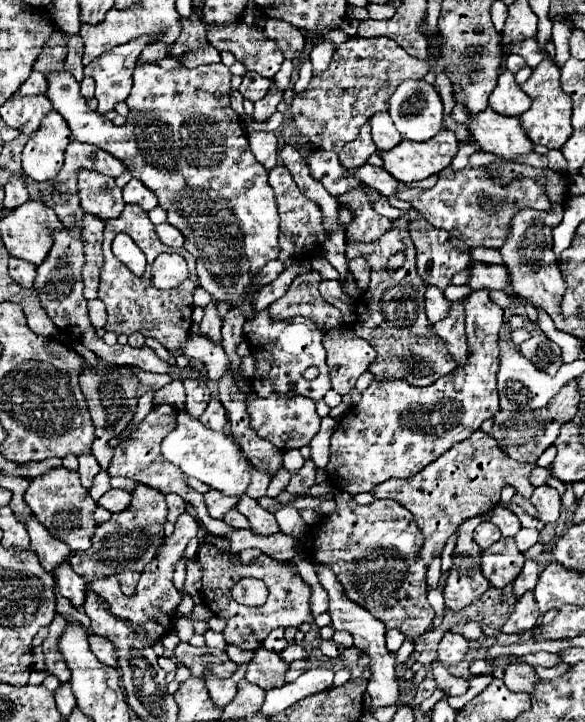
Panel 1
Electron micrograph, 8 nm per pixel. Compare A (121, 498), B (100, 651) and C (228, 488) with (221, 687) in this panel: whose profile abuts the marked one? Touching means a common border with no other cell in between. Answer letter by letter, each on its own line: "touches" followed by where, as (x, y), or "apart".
A: apart
B: apart
C: apart

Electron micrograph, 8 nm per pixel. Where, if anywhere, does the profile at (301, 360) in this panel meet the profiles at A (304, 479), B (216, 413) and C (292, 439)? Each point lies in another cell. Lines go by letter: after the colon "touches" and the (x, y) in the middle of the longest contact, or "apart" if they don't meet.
A: apart
B: apart
C: touches (284, 394)

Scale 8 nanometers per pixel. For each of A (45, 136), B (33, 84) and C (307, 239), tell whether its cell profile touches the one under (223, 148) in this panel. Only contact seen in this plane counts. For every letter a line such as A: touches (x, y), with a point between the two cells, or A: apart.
A: touches (66, 122)
B: touches (46, 84)
C: touches (278, 213)

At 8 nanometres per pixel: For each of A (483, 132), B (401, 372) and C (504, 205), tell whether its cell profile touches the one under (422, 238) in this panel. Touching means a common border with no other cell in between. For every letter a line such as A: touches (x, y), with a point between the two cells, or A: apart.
A: apart
B: touches (415, 255)
C: touches (446, 231)

